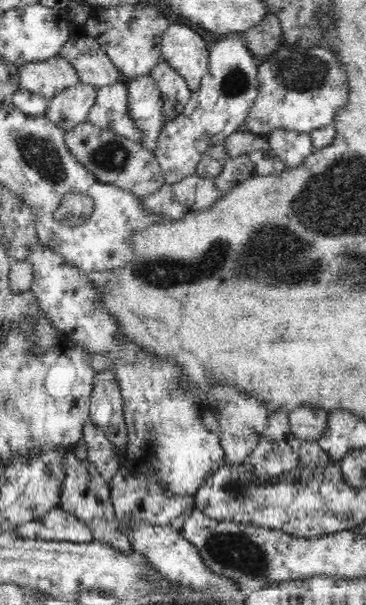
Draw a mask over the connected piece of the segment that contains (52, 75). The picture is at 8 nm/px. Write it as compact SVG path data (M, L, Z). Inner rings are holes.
M60 56L19 66L19 89L40 94L46 100L78 82L80 78L74 66Z

